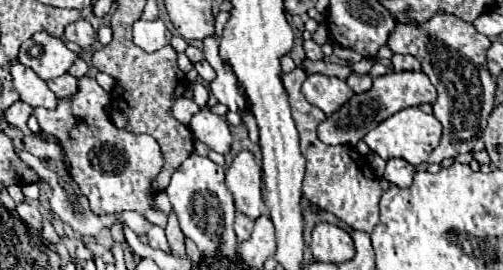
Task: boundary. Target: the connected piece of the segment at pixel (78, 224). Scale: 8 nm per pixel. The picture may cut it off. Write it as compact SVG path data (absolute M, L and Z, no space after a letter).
M24 150L18 152L18 156L34 170L40 178L46 178L46 182L52 186L54 196L50 200L52 212L62 218L62 222L70 224L76 232L84 236L96 236L106 224L106 218L94 216L88 208L88 200L80 194L78 186L72 182L72 176L68 170L62 168L60 162L50 162L50 166L44 166L44 162Z

